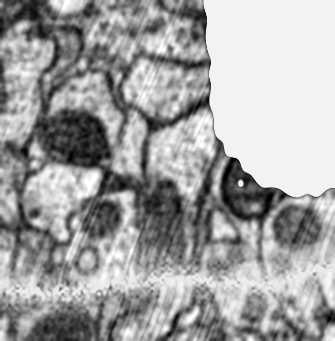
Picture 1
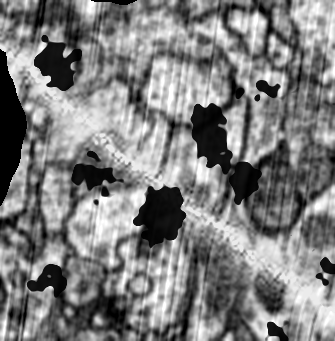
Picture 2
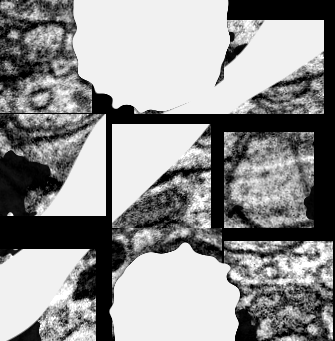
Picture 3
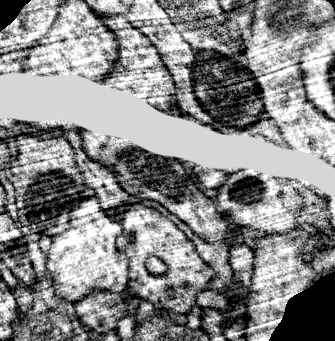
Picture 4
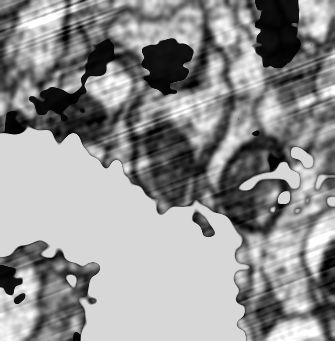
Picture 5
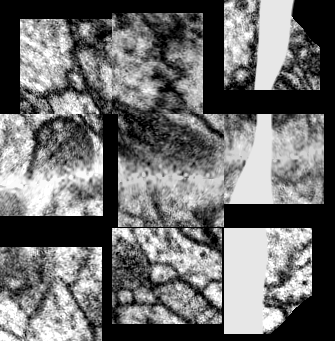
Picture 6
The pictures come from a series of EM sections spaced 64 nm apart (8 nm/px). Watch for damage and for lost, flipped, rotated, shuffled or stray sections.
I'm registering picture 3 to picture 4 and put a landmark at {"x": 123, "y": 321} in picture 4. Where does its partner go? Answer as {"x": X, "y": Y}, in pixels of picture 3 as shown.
{"x": 22, "y": 51}

